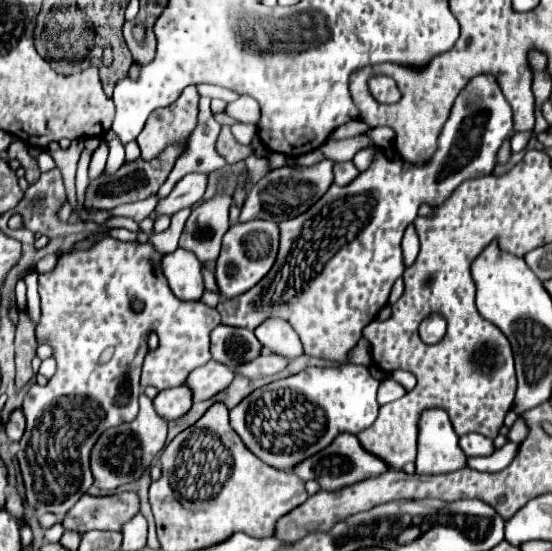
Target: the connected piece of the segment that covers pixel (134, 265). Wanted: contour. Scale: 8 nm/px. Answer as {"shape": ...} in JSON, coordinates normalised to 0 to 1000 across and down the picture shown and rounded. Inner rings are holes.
{"shape":[[[187,430],[161,452],[114,459],[96,492],[71,499],[74,583],[63,597],[63,608],[67,615],[85,615],[89,626],[100,633],[103,677],[89,688],[82,702],[53,706],[42,731],[49,779],[42,797],[34,800],[38,815],[31,822],[49,887],[49,913],[60,917],[71,931],[100,931],[107,942],[114,942],[114,935],[168,880],[161,848],[165,811],[190,779],[245,760],[252,742],[248,721],[255,713],[252,681],[259,702],[321,702],[335,695],[339,681],[353,666],[382,652],[380,604],[400,586],[400,574],[391,559],[380,559],[371,550],[322,546],[295,499],[295,465],[270,437],[248,441]],[[241,543],[263,546],[263,561],[255,568],[234,564],[234,546]],[[277,603],[288,613],[288,630],[266,641],[266,615],[270,604]]]}

